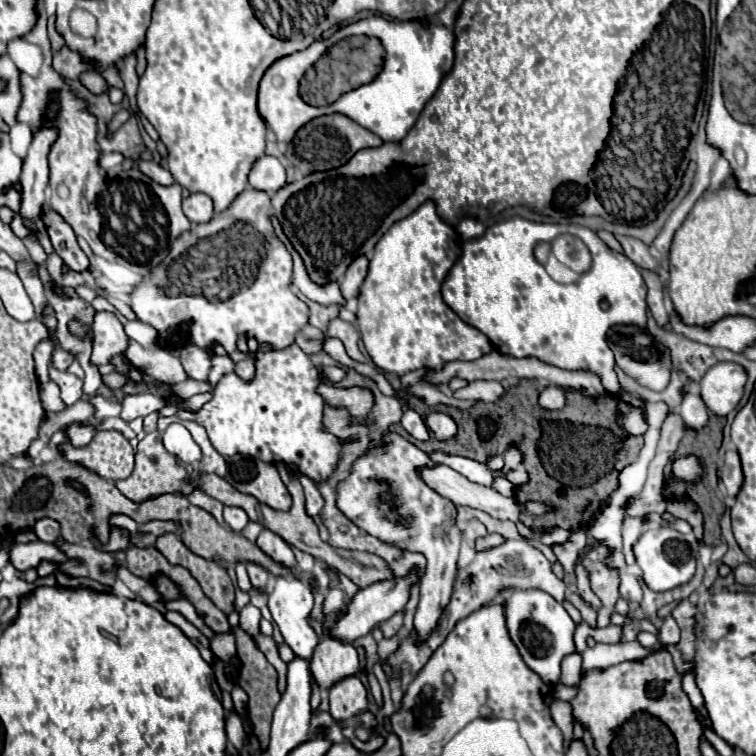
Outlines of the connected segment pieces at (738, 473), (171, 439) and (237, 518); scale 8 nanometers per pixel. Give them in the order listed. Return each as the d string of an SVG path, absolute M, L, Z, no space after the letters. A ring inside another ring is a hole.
M736 450L726 452L726 462L722 468L722 482L726 486L726 492L730 498L736 498L736 494L742 488L744 482L744 474L742 474L742 466L740 466L740 456Z
M170 424L164 432L164 446L170 454L180 458L184 464L196 464L202 460L200 446L194 442L190 432L182 424Z
M226 506L224 508L224 520L226 520L226 524L234 532L240 532L248 524L248 514L242 508L230 508L230 506Z

